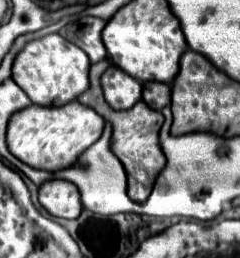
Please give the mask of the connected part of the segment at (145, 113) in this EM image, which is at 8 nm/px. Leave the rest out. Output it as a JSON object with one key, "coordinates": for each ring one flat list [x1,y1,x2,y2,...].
{"coordinates":[[99,61,95,65,91,65,91,73,89,73,89,79,91,79,91,87,79,95,77,99,83,103,83,105,89,105,91,109,95,109,105,121,109,121,113,125,113,139,111,139,111,149,113,153,119,157,119,161,123,163,125,167,125,173,127,173,127,193,133,201,137,203,143,203,151,189,153,189,153,183,155,183,155,177,159,175,159,171,165,167,165,153,159,145,159,129,163,125,163,115,161,111,153,111,147,103,139,101,137,105,133,105,129,111,115,111,111,109,105,99,103,99,103,93,101,93,101,85,99,85,99,77,101,73,105,71,105,61]]}

